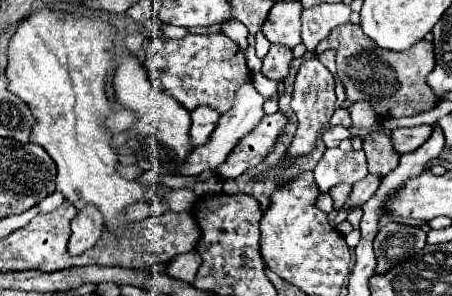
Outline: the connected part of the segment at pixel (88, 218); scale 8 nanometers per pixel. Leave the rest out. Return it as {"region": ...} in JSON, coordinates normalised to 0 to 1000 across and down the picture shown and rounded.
{"region":[[[204,693],[173,713],[173,726],[159,740],[159,801],[150,821],[150,855],[181,861],[199,834],[208,834],[226,794],[226,760],[230,733]]]}

